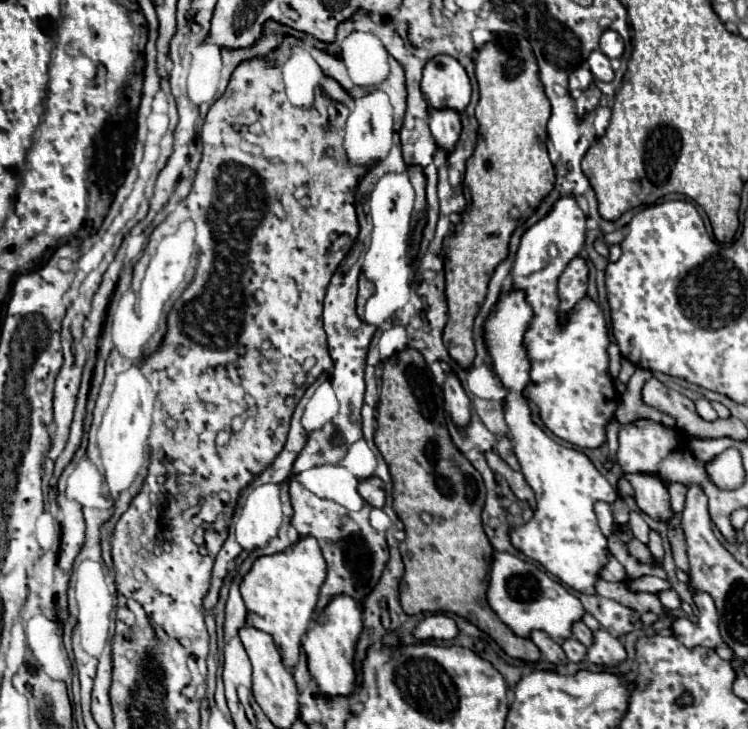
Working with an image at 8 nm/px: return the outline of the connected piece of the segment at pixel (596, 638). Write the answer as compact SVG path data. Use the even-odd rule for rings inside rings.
M605 629L593 631L593 645L587 651L587 659L595 665L617 665L627 657L621 639L613 637Z

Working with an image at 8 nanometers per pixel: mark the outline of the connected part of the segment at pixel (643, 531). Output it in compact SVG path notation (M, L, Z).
M631 511L631 517L629 517L629 529L633 531L635 539L639 539L641 543L649 543L649 525L643 521L643 517L635 511Z

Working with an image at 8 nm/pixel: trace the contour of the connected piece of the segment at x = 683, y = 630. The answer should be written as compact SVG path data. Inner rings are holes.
M695 589L695 605L699 609L699 617L693 622L687 617L674 617L671 629L675 631L675 637L689 647L717 647L723 643L719 635L719 625L717 625L717 609L715 601L711 599L709 593Z

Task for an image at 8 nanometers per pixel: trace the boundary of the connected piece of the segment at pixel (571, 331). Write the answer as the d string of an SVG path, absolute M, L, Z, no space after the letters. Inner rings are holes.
M571 195L559 197L551 211L523 233L513 265L513 287L527 293L527 301L535 313L525 333L525 347L531 359L529 401L539 407L539 415L553 435L579 449L595 449L605 443L605 425L613 419L621 401L607 373L609 333L605 317L599 305L585 297L569 313L565 327L557 323L557 279L565 265L583 249L587 233L585 223L587 217L577 199ZM553 249L557 249L557 253L551 253Z

